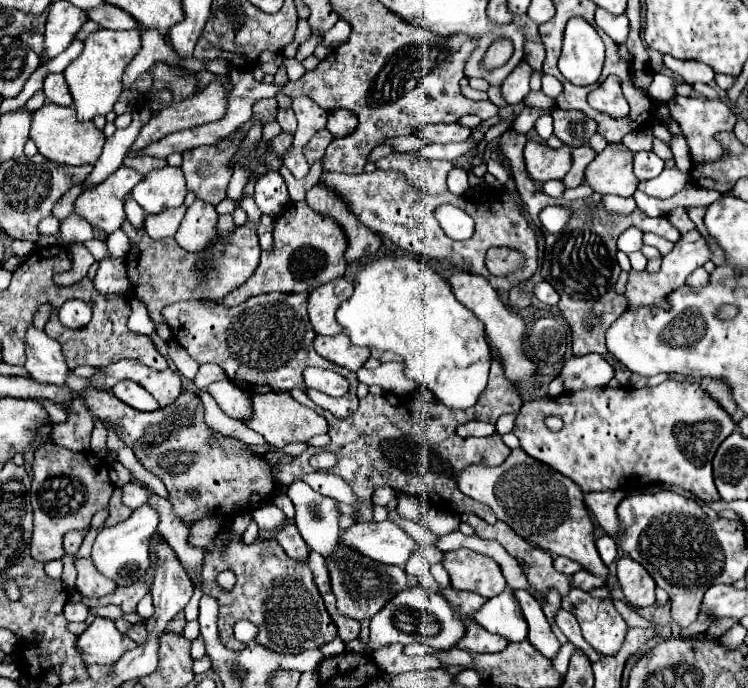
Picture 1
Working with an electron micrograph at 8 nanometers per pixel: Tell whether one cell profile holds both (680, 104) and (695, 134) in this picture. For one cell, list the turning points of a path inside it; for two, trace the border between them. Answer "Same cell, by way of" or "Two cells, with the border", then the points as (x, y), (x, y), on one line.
Same cell, by way of (690, 117)

